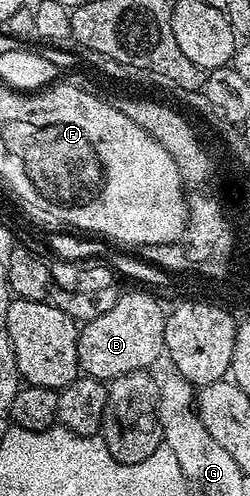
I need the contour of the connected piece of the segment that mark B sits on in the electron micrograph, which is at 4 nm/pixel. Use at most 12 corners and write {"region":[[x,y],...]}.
{"region":[[125,291],[78,332],[81,373],[151,369],[166,308]]}

